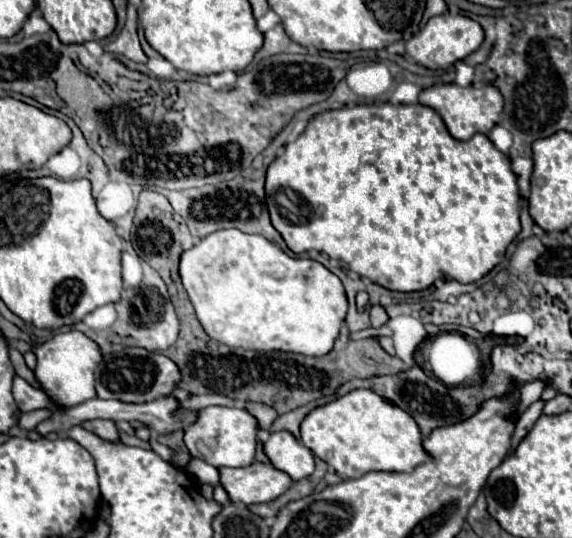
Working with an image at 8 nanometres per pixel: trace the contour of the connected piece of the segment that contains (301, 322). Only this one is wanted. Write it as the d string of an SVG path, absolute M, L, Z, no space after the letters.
M234 228L212 232L200 244L186 250L180 260L180 276L206 334L232 348L324 356L332 350L348 312L348 300L340 278L320 262L290 258L264 236L244 234Z

